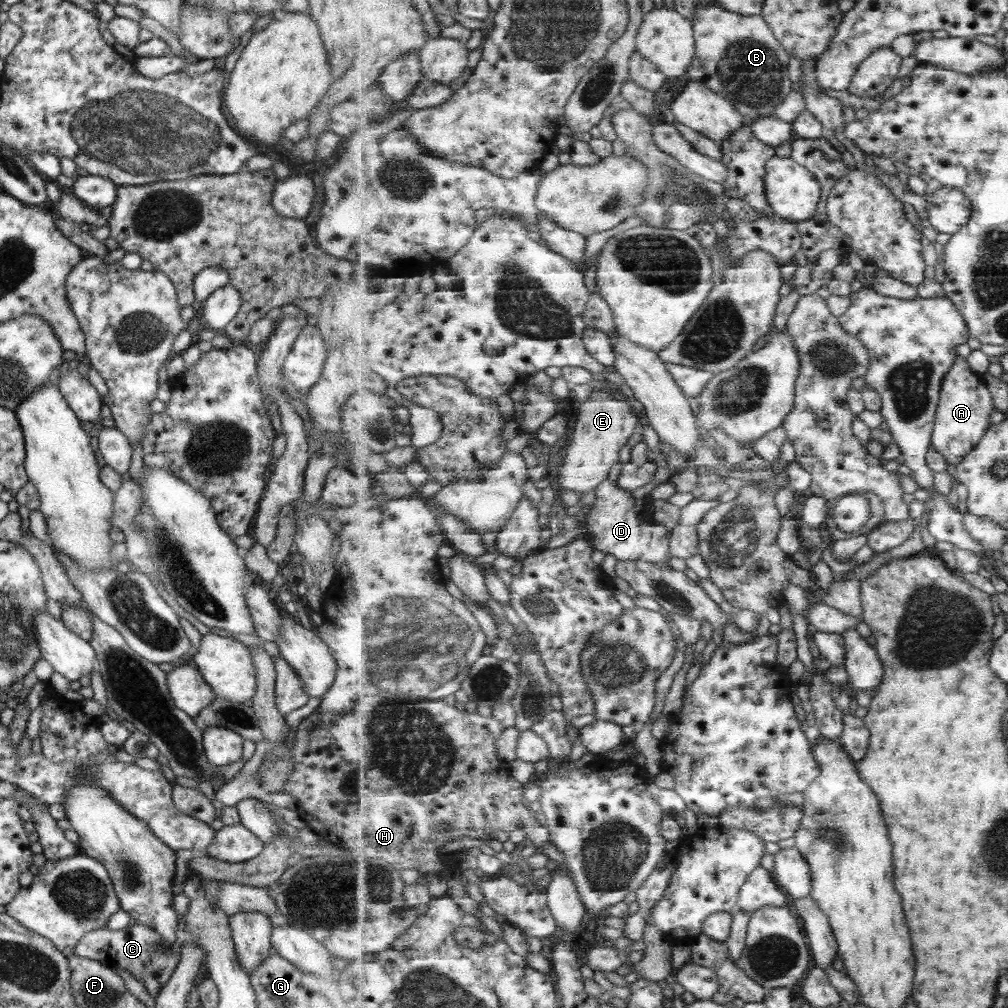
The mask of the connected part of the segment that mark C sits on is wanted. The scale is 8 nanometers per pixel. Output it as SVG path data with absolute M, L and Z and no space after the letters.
M133 922L123 929L110 930L105 927L88 932L80 938L73 950L78 957L96 960L104 965L111 962L117 968L126 970L145 988L145 992L151 998L155 998L160 988L169 980L180 959L179 947L176 944L173 944L172 951L165 952L158 949L162 946L160 942L160 936L152 928Z

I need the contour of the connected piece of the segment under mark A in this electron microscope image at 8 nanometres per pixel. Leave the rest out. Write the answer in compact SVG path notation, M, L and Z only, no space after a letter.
M958 355L942 384L932 447L940 452L949 464L957 466L964 455L969 454L978 446L986 432L993 426L989 418L995 412L995 408L993 395L981 374L973 372L967 359Z

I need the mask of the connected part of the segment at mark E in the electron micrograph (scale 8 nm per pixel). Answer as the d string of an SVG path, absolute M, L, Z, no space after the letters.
M593 389L588 399L581 403L574 429L570 436L563 463L559 466L558 490L573 490L577 494L593 492L607 480L611 468L619 464L619 450L638 431L638 417L629 402L619 401L611 392Z

